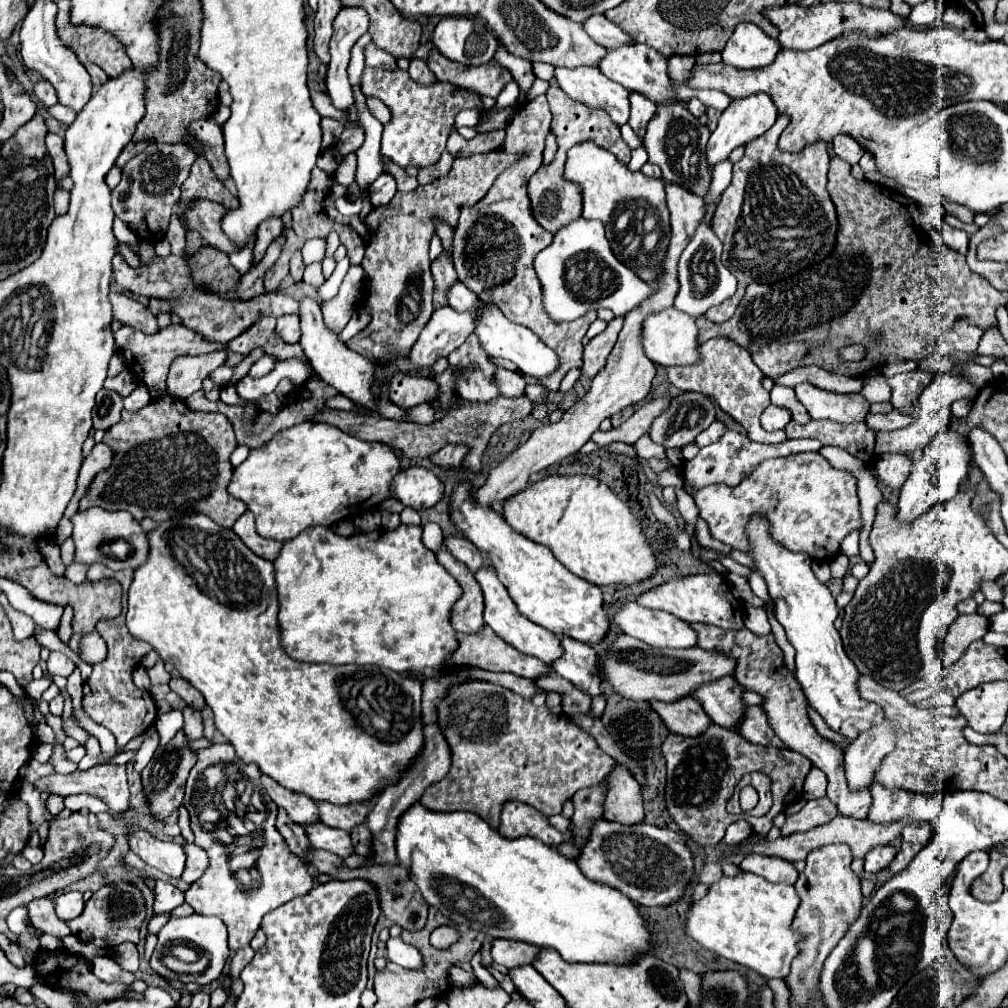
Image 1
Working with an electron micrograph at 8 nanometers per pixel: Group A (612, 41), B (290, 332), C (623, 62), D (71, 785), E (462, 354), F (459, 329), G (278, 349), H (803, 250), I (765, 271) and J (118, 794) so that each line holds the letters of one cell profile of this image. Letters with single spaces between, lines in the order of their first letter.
A
B
C
D J
E
F
G
H I

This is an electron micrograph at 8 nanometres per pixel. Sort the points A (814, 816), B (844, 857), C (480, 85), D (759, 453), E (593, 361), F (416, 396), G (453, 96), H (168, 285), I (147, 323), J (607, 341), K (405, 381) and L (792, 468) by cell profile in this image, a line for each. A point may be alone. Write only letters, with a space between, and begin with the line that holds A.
A
B
C
D
E J
F K
G
H
I
L

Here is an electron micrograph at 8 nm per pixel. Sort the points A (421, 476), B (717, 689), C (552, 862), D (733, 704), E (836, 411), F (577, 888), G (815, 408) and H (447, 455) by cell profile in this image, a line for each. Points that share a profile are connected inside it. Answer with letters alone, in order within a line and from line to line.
A
B D
C F
E G
H

